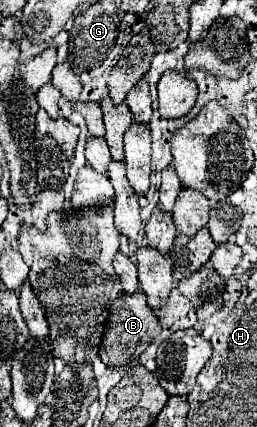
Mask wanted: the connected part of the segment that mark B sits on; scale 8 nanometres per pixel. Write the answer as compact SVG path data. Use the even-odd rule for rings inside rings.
M121 291L119 299L109 311L109 325L103 333L101 345L99 345L99 357L109 367L127 367L131 359L139 359L139 355L149 347L155 335L161 333L161 325L153 313L153 309L147 305L147 297L143 293L127 295Z

